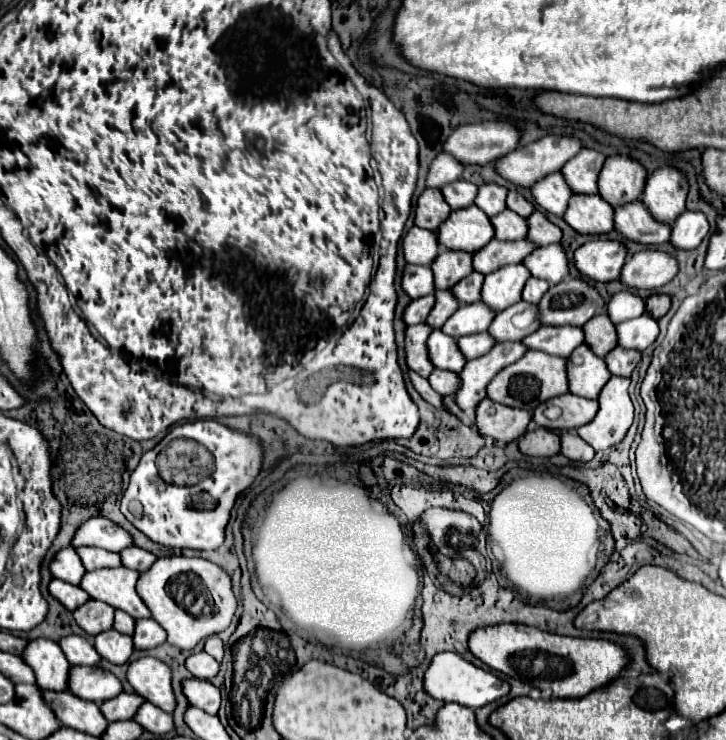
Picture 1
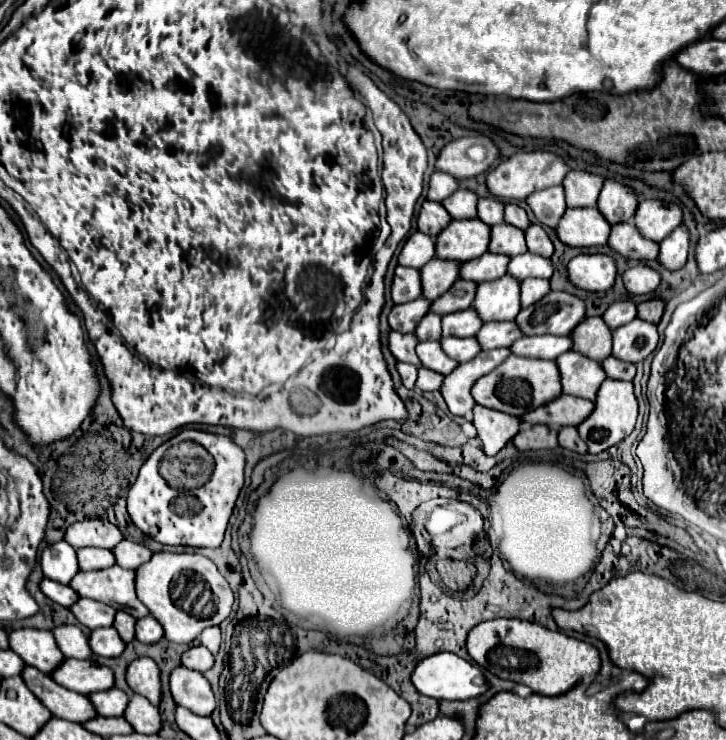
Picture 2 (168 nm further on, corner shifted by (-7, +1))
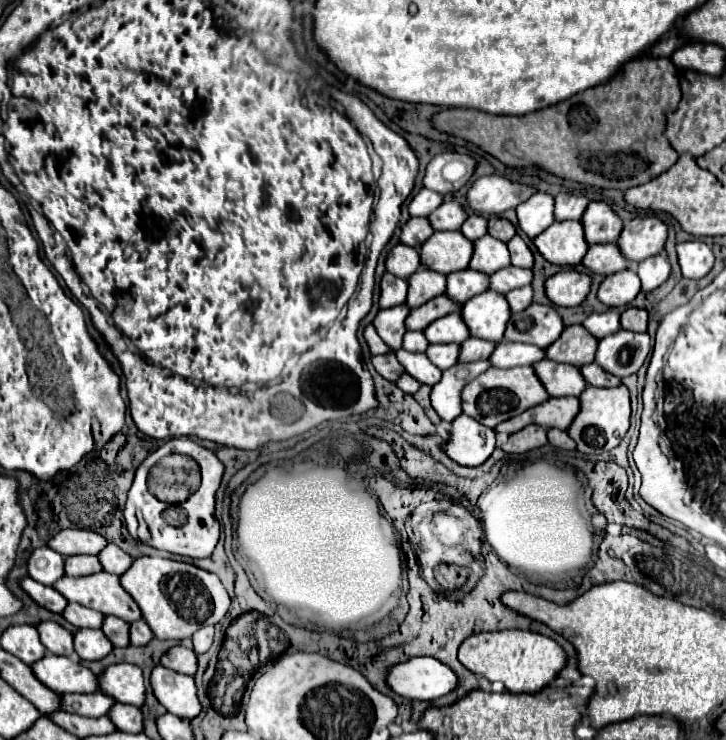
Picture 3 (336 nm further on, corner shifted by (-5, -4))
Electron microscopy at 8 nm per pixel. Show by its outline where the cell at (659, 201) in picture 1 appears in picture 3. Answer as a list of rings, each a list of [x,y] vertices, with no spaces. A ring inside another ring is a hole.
[[[639,215],[631,219],[619,237],[619,249],[635,263],[663,251],[667,241],[667,225],[655,215]]]

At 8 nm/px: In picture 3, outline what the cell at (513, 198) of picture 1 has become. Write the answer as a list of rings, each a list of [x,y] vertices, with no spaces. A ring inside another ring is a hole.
[[[495,215],[495,217],[489,219],[489,233],[493,237],[497,237],[497,239],[501,239],[501,241],[507,243],[517,231],[515,231],[515,227],[513,227],[513,223],[509,219]]]

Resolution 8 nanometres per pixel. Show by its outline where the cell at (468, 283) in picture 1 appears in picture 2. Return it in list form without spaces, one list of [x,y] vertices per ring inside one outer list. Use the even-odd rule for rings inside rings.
[[[457,280],[443,296],[439,296],[437,300],[431,302],[429,312],[445,316],[451,312],[459,312],[459,310],[467,310],[473,304],[473,296],[475,296],[477,286],[469,280]]]

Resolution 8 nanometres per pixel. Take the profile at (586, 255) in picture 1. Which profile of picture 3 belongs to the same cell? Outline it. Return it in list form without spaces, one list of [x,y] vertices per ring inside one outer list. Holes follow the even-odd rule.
[[[561,271],[547,279],[545,289],[553,305],[575,307],[585,301],[591,291],[591,275],[583,271]],[[553,289],[553,291],[551,291]]]

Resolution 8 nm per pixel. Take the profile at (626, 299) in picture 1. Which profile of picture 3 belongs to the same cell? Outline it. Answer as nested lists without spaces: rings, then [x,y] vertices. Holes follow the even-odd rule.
[[[609,309],[605,313],[591,313],[585,321],[583,321],[583,327],[595,335],[597,339],[601,337],[607,337],[611,333],[617,333],[621,329],[619,325],[619,317],[621,317],[621,311],[619,309]]]

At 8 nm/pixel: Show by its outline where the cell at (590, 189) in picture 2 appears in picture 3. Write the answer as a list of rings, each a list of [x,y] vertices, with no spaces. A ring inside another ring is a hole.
[[[559,193],[555,197],[555,221],[565,219],[581,219],[585,209],[589,205],[589,199],[575,193]]]

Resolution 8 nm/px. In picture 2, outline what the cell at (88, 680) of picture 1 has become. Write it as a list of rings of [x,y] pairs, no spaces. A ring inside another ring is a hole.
[[[65,658],[61,666],[51,672],[51,676],[57,684],[73,692],[81,692],[85,696],[91,692],[109,690],[115,684],[113,672],[107,666],[77,658]]]

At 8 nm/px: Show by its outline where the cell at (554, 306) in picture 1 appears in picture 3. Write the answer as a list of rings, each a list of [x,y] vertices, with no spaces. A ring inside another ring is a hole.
[[[533,303],[525,311],[511,315],[507,323],[505,339],[531,343],[541,349],[547,349],[547,345],[559,339],[559,333],[563,333],[563,327],[565,327],[563,319],[553,305]]]

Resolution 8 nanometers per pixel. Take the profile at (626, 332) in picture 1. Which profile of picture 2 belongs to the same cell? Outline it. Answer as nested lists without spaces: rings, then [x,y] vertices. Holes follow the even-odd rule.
[[[633,320],[613,330],[613,356],[623,362],[643,362],[659,342],[657,326],[645,320]]]

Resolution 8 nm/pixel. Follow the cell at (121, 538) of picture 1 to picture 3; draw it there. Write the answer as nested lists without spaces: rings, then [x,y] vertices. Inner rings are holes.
[[[63,529],[49,541],[49,547],[65,557],[79,553],[97,555],[105,545],[107,541],[103,535],[85,529]]]

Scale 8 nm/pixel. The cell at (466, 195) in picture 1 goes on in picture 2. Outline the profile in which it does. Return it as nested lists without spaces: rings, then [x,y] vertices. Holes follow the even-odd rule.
[[[457,190],[449,198],[445,198],[443,208],[449,212],[451,218],[463,220],[463,218],[475,218],[477,212],[477,194],[471,190]]]

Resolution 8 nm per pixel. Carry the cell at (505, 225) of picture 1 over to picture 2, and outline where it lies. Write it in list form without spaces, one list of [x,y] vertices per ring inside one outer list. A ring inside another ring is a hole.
[[[497,224],[491,228],[489,238],[489,252],[491,254],[505,254],[509,258],[517,254],[525,254],[525,234],[519,228],[509,228],[509,224]]]

